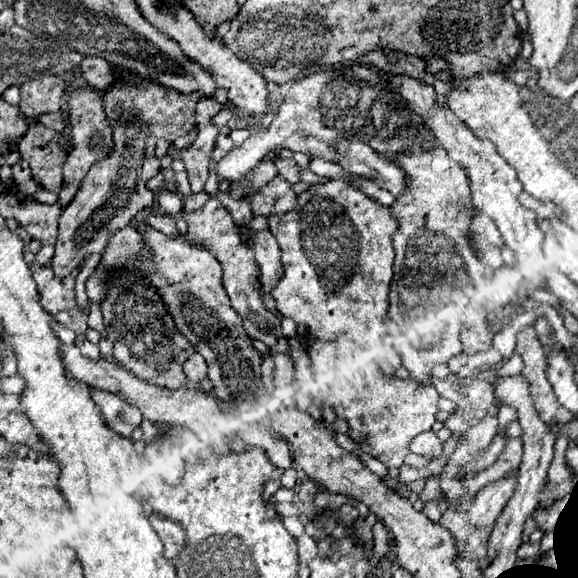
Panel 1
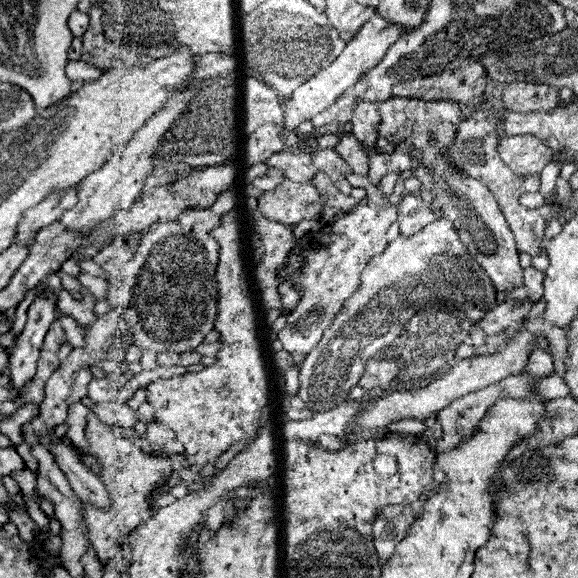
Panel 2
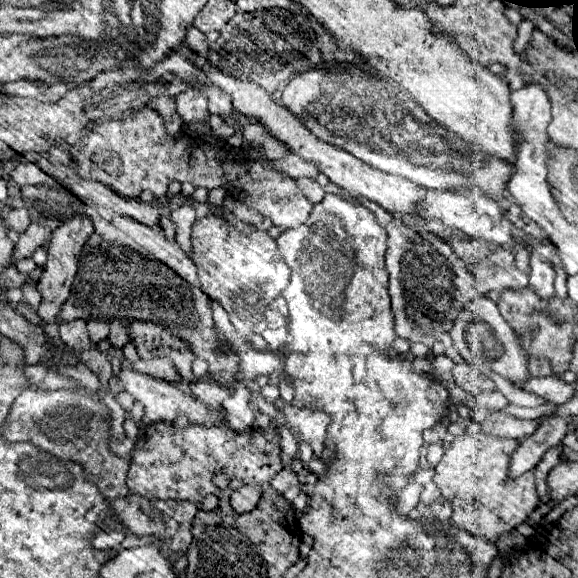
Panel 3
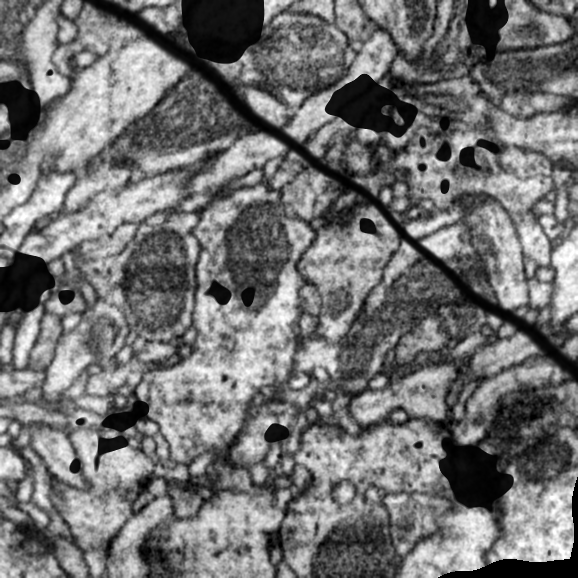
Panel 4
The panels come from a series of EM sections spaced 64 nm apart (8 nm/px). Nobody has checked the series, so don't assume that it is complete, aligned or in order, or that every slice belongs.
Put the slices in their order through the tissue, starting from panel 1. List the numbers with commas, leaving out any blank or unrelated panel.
1, 2, 4, 3

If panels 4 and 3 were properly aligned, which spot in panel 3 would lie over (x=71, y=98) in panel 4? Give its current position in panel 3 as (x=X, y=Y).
(x=514, y=108)

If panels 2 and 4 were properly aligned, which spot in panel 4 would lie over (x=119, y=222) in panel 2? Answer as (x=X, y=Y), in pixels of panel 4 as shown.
(x=106, y=217)

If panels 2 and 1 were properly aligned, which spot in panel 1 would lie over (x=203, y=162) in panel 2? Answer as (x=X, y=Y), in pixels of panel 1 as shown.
(x=405, y=159)

